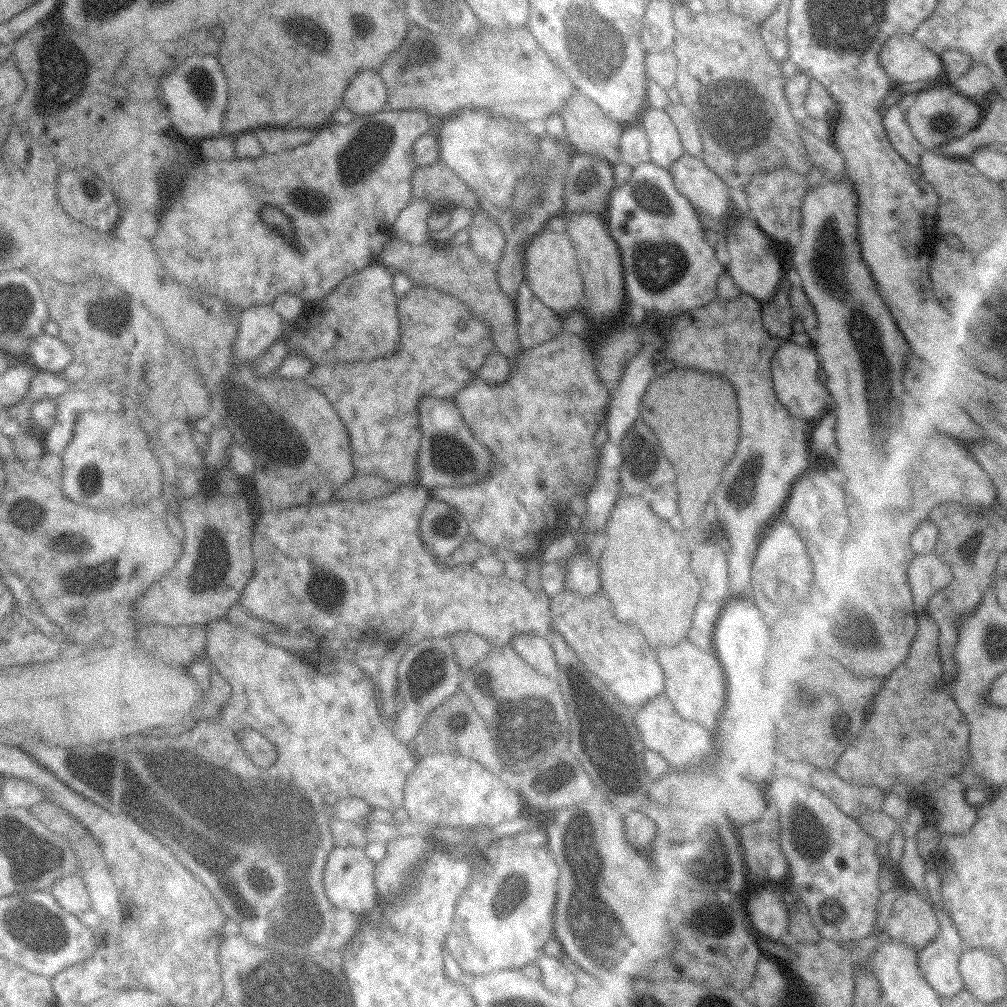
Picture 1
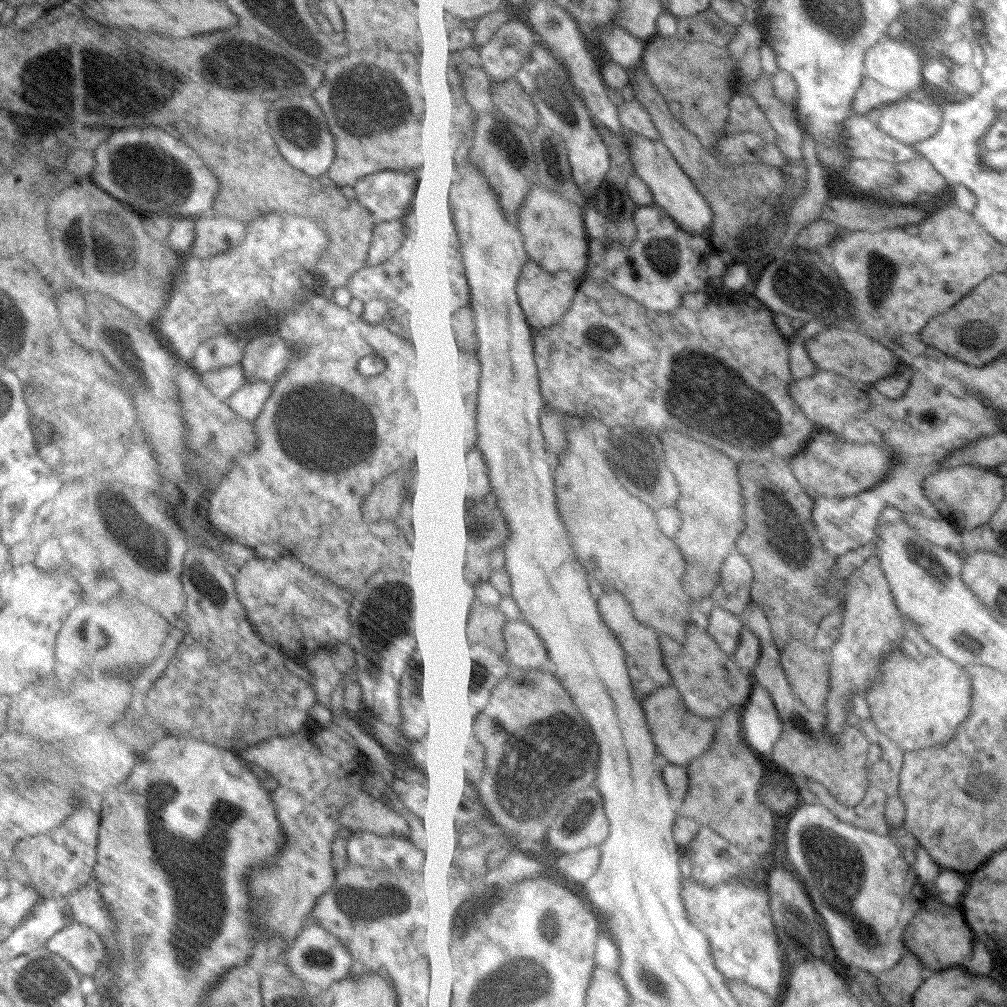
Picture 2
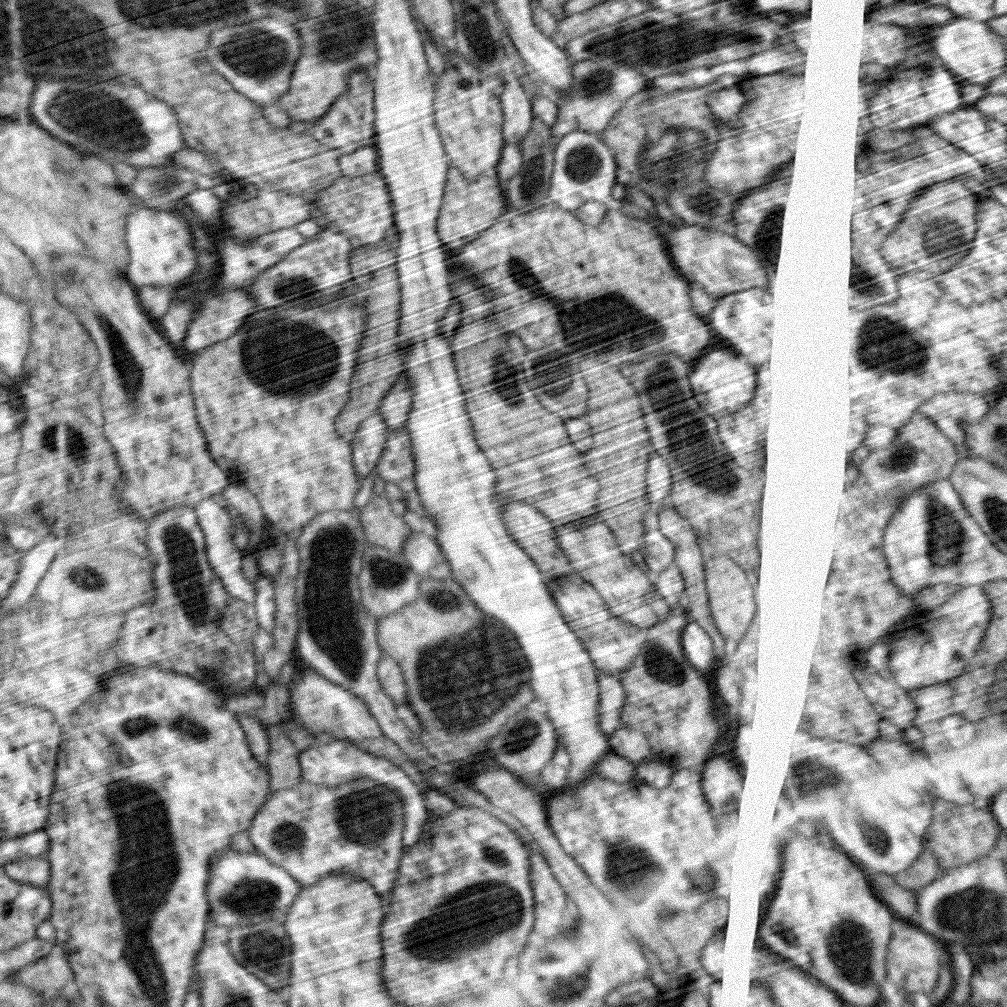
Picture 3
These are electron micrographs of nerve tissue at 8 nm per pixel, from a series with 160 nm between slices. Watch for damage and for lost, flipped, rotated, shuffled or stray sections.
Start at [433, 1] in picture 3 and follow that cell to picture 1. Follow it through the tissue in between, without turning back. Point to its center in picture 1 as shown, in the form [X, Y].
[587, 128]

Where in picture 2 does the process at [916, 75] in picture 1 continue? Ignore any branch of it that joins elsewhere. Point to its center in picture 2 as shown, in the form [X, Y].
[892, 62]

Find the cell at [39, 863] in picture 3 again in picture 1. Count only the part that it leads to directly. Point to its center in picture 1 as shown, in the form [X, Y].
[70, 893]

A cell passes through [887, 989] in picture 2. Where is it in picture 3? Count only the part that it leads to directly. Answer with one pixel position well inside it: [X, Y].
[926, 868]

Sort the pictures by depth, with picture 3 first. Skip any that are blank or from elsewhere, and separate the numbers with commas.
3, 2, 1

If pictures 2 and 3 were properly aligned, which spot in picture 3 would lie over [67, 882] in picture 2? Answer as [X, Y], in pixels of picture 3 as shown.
[22, 820]

